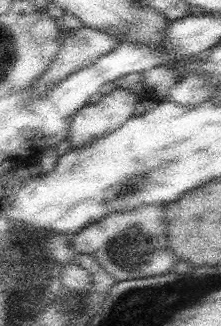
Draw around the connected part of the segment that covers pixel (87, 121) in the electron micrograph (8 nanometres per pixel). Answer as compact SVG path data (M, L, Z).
M110 87L95 104L88 104L74 114L67 140L71 149L82 147L125 124L134 117L139 97L131 90Z

